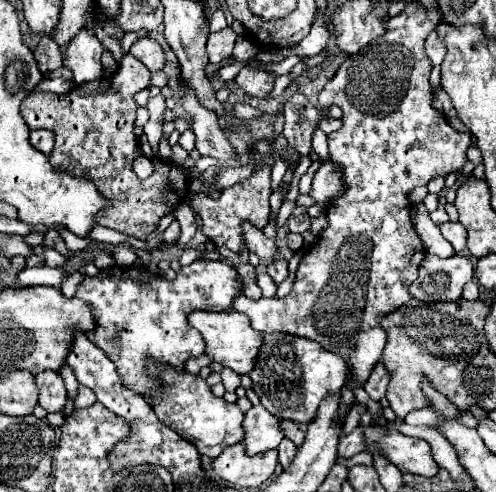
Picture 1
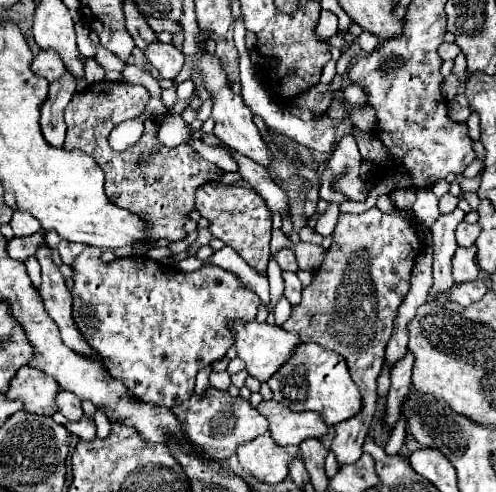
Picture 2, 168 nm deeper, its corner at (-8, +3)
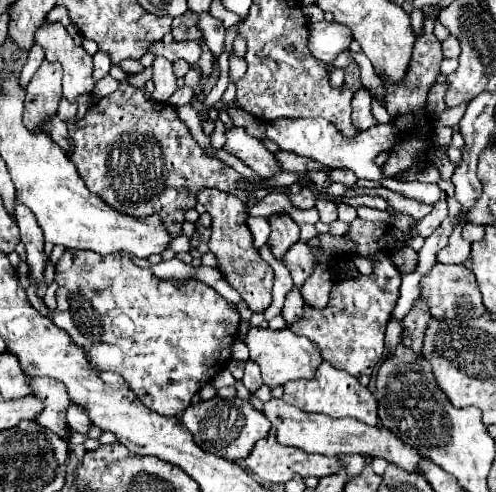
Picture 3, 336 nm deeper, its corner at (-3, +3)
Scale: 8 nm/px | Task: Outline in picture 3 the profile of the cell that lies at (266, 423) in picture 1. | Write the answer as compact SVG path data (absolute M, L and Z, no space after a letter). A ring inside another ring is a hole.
M269 399L267 403L263 403L263 413L275 427L275 439L281 445L299 447L307 453L323 453L329 457L337 457L341 453L359 453L363 457L383 457L389 463L399 465L401 469L417 471L417 463L419 463L421 455L411 445L405 445L403 441L399 441L399 437L395 437L385 427L381 427L381 429L371 427L371 425L365 425L351 417L331 419L329 415L323 415L323 413L307 413L307 411L287 405L281 399Z

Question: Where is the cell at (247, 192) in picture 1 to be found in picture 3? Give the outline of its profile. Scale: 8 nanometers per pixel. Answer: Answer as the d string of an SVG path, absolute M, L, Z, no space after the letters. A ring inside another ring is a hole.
M199 189L197 201L207 209L207 213L213 217L211 223L211 239L209 249L215 253L219 261L219 269L225 275L225 279L241 293L243 301L249 305L251 311L265 311L271 303L271 285L273 285L273 269L267 261L261 259L253 245L253 235L247 225L249 213L247 205L241 197L223 193L219 189Z

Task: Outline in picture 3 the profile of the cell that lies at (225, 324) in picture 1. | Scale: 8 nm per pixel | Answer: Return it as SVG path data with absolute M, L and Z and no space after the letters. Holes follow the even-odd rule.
M251 327L245 343L249 347L249 359L255 361L261 367L261 375L263 375L263 383L269 387L277 387L283 385L285 381L291 379L299 379L299 377L313 377L315 369L319 367L321 355L319 349L315 349L315 345L301 335L295 335L289 327L285 329L263 329L263 327Z

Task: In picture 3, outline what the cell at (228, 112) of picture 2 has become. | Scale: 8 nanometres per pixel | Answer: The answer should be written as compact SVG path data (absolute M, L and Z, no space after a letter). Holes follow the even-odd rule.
M231 125L231 127L225 127L223 133L225 133L225 139L227 139L223 149L233 153L235 157L239 157L259 177L267 179L267 177L271 177L271 175L281 171L281 167L277 165L273 153L267 151L261 141L257 141L251 135L247 135L247 131L243 127Z

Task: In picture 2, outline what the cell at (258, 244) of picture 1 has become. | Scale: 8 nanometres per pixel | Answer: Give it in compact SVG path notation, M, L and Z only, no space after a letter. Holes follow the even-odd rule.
M280 249L276 255L276 261L278 265L282 267L282 271L298 271L298 263L296 263L296 257L294 257L294 251L292 249Z

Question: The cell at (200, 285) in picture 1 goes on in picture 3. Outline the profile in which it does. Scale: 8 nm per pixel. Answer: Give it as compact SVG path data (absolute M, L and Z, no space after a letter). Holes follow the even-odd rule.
M67 249L55 265L55 271L55 281L59 283L57 309L69 317L59 329L63 329L75 345L83 347L87 357L93 353L101 355L101 367L95 369L119 373L139 401L155 409L155 413L181 417L183 409L191 405L191 397L223 371L231 359L231 343L235 341L241 321L239 309L201 281L163 281L155 277L151 269L137 267L125 253L99 255L81 249Z

